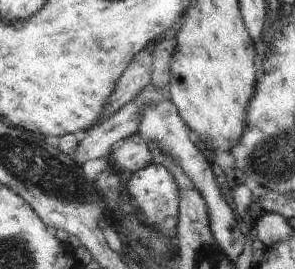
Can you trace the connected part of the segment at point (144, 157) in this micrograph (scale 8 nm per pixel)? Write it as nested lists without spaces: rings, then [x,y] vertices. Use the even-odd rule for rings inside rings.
[[[138,134],[114,144],[108,155],[108,162],[116,165],[120,172],[135,172],[153,163],[152,149],[147,139]]]

